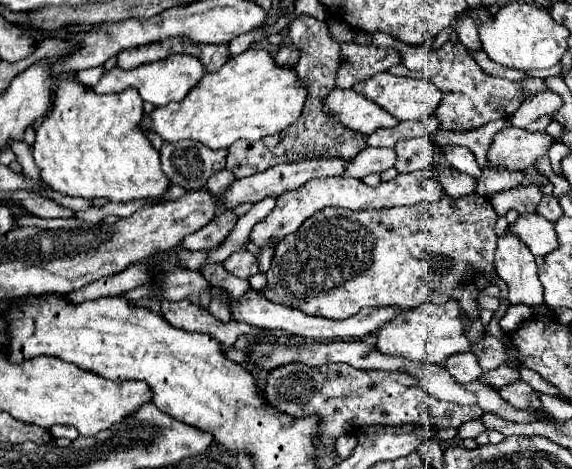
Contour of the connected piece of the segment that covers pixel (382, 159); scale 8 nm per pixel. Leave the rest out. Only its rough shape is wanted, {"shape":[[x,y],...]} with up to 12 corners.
{"shape":[[366,147],[342,177],[362,179],[394,167],[394,149]]}

